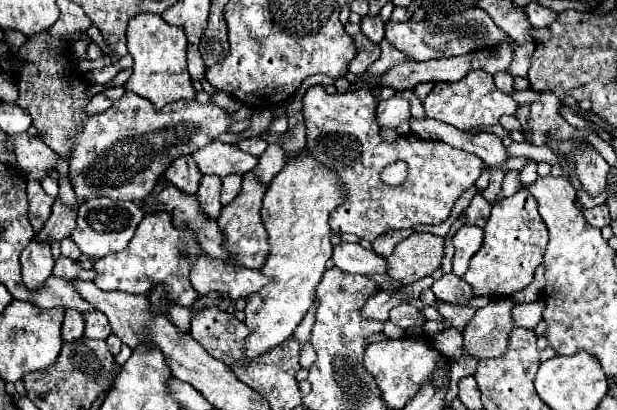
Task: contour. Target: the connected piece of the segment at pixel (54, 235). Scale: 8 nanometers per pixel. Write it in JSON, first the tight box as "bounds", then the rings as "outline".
{"bounds":[36,200,76,242],"outline":[[[60,200],[52,206],[52,216],[46,220],[40,234],[36,234],[36,242],[60,242],[62,238],[70,236],[70,232],[76,228],[76,210],[66,208]]]}

